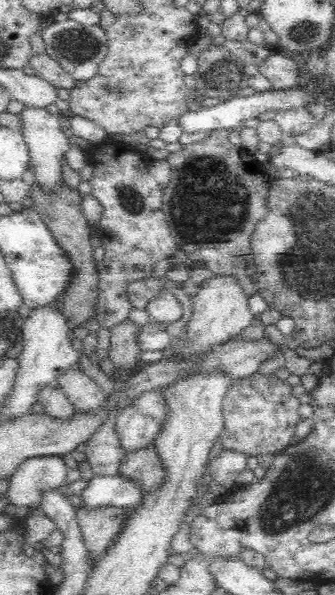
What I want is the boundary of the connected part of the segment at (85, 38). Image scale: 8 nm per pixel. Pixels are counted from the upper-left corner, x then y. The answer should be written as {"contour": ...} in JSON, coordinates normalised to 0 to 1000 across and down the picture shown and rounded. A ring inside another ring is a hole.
{"contour":[[[212,32],[158,37],[128,52],[125,64],[131,66],[131,86],[236,136],[278,129],[290,123],[301,101],[322,87],[319,61],[296,40],[251,44]]]}

